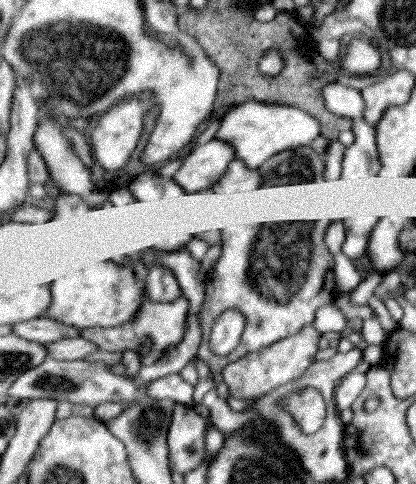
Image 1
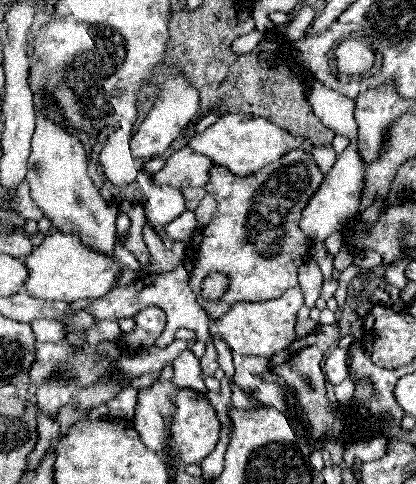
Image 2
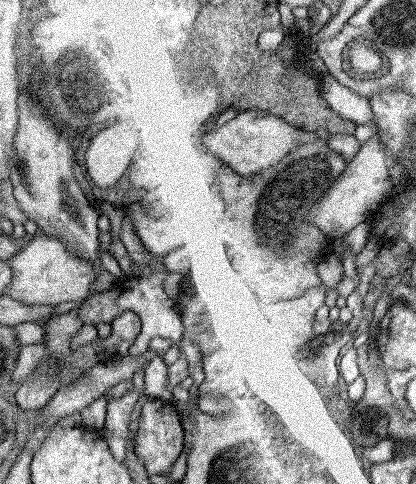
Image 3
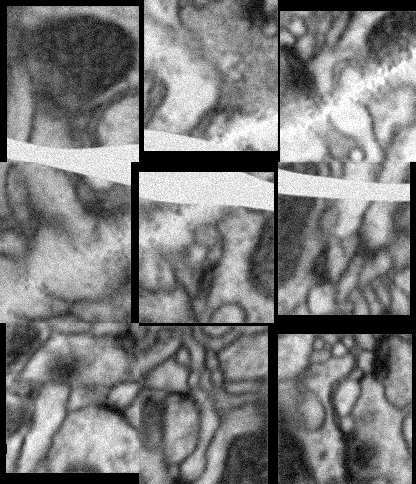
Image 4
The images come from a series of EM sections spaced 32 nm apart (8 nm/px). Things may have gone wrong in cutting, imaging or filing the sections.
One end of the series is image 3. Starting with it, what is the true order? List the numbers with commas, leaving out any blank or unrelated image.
3, 2, 4, 1

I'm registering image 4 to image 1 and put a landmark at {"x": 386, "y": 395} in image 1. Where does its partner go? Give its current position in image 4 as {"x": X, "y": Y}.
{"x": 383, "y": 406}

